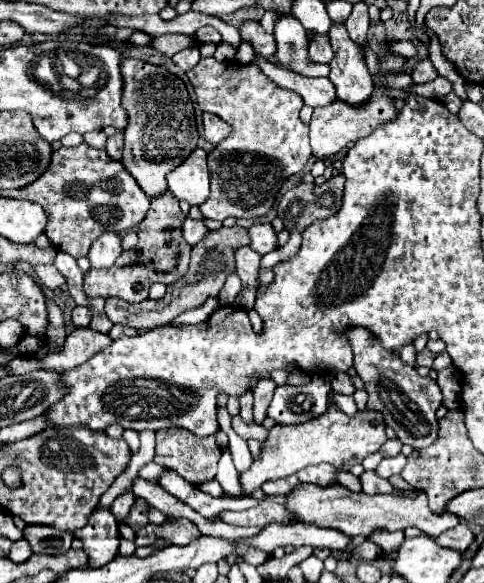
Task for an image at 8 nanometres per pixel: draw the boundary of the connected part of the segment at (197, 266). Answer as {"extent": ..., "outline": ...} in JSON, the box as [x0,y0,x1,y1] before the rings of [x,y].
{"extent":[106,225,246,329],"outline":[[[234,225],[234,227],[222,227],[218,231],[210,231],[200,243],[192,247],[192,261],[190,261],[188,273],[176,283],[170,283],[162,299],[144,299],[140,303],[126,303],[124,299],[110,297],[106,301],[106,315],[110,317],[112,323],[122,323],[134,329],[152,329],[164,323],[172,323],[180,313],[200,307],[208,297],[218,297],[228,273],[234,271],[232,251],[236,251],[236,247],[242,247],[242,245],[246,245],[244,227]]]}

